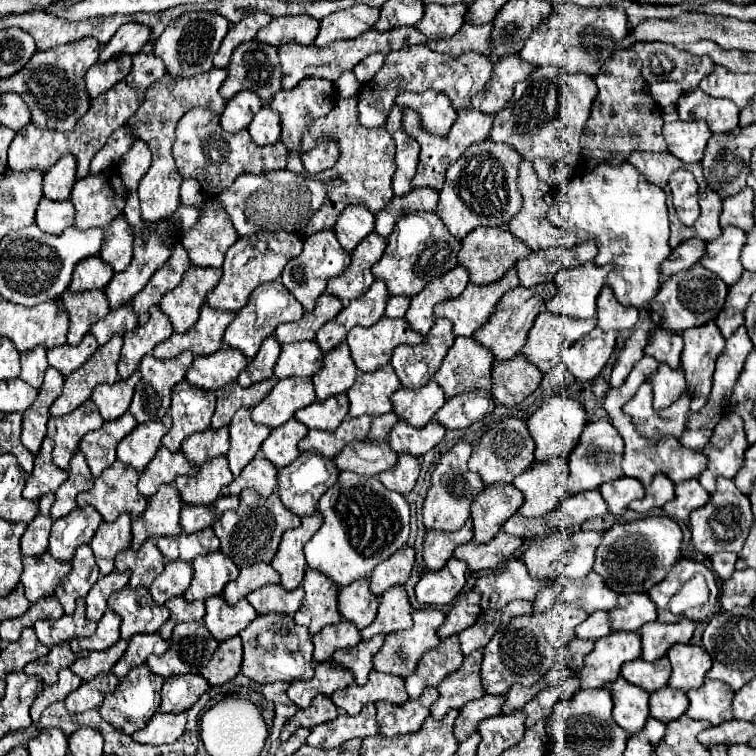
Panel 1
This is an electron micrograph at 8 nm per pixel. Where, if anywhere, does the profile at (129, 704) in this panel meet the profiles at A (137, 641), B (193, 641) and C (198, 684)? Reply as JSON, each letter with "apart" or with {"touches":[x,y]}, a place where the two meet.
{"A":{"touches":[131,669]},"B":{"touches":[154,672]},"C":{"touches":[161,694]}}

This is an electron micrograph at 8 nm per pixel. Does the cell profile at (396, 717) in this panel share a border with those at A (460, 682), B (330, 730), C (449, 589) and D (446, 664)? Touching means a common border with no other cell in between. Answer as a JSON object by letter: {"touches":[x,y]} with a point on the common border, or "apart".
{"A":{"touches":[435,701]},"B":{"touches":[375,719]},"C":"apart","D":{"touches":[422,693]}}

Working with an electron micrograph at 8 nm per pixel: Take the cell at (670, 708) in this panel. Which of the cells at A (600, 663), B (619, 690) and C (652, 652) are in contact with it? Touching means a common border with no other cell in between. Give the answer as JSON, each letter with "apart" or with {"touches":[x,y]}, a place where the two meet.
{"A":"apart","B":{"touches":[648,705]},"C":"apart"}

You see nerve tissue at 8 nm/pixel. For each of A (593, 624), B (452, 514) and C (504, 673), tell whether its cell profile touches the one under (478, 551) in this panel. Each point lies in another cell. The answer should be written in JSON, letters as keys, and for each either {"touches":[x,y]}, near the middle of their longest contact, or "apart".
{"A":"apart","B":"apart","C":"apart"}

